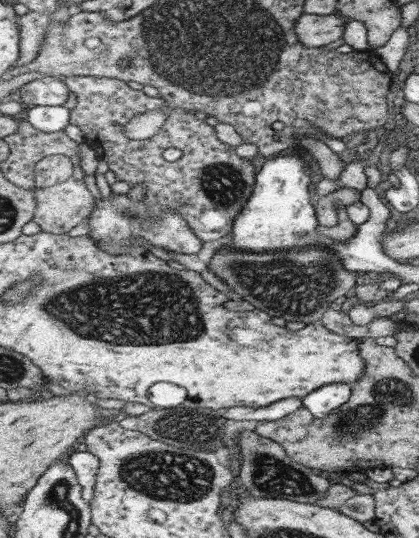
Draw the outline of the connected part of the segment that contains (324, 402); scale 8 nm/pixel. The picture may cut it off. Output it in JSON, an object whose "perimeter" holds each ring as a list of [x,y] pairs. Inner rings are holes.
{"perimeter":[[[331,383],[313,391],[304,398],[303,404],[315,417],[323,418],[342,407],[352,397],[353,383]]]}

